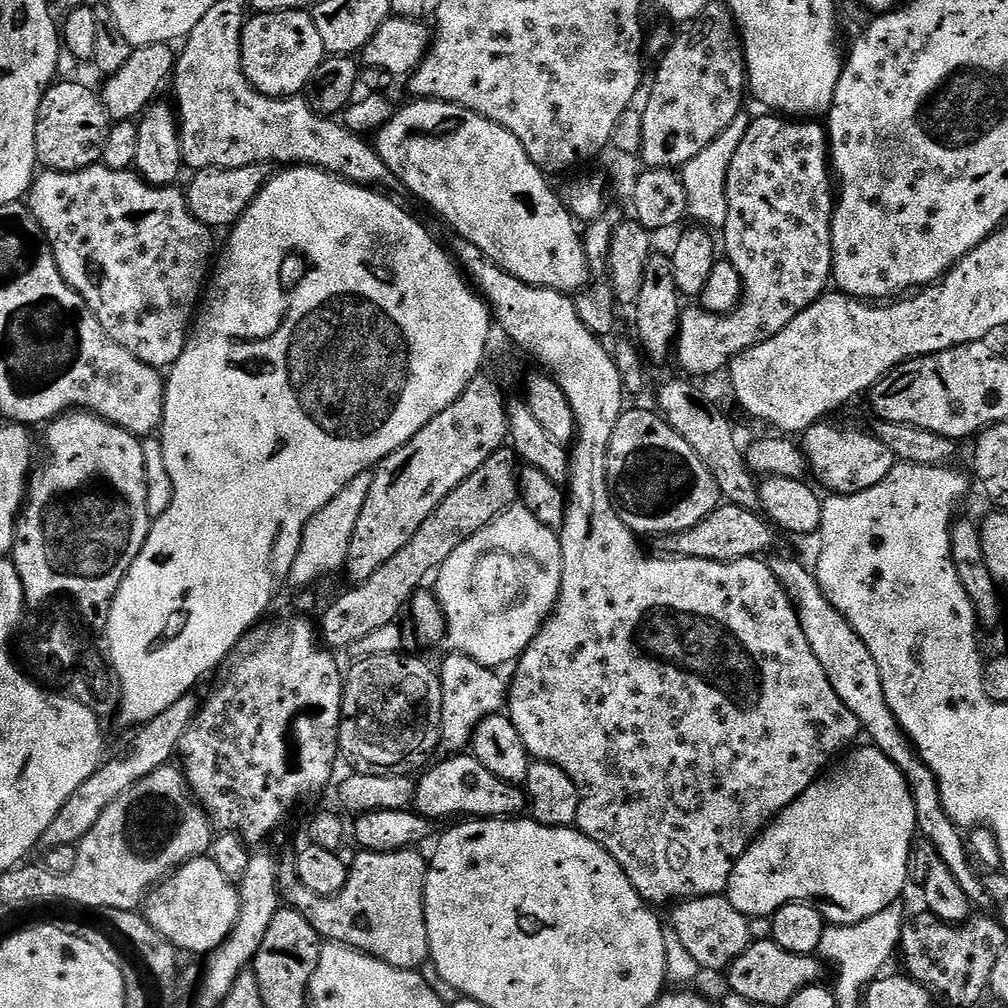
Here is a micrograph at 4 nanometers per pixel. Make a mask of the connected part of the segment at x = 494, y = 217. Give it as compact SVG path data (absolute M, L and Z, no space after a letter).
M416 98L411 102L413 104L408 104L405 108L401 107L397 110L390 118L390 122L382 125L379 132L375 133L374 136L376 152L382 158L382 162L387 168L394 173L397 181L401 185L405 184L422 203L429 204L456 231L455 235L459 239L478 246L478 250L482 250L482 254L486 254L486 258L493 260L499 268L506 270L514 278L518 278L527 284L532 284L535 288L553 288L556 292L565 294L579 293L589 283L590 273L588 270L588 259L584 253L584 242L578 228L576 232L576 227L578 227L577 221L572 213L568 211L568 207L565 206L563 200L560 199L557 189L555 187L552 189L548 185L549 177L541 172L539 166L530 158L530 154L526 154L522 142L518 142L518 138L514 138L514 134L510 134L510 130L490 122L485 116L480 116L468 108L463 108L460 104L451 104L449 100Z

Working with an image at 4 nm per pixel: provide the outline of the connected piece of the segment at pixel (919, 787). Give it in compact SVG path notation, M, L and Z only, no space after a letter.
M773 555L770 567L774 578L782 586L782 590L792 601L798 614L798 622L802 626L802 634L806 634L806 642L810 642L810 650L814 650L814 658L822 666L822 671L834 686L834 694L842 698L842 702L858 718L862 725L863 735L869 736L871 743L886 754L908 780L908 788L915 806L915 820L919 835L938 850L942 862L946 863L955 880L962 887L973 907L982 912L993 909L993 899L983 882L983 877L976 874L972 868L973 861L966 851L966 844L959 828L945 814L941 806L941 794L937 780L931 770L924 764L924 760L917 754L912 741L905 736L903 730L892 716L890 706L886 702L886 694L882 690L882 678L878 670L878 662L874 662L874 654L858 638L858 634L851 628L844 617L832 607L824 598L820 584L816 581L815 571L803 568L796 560L786 560L782 556Z

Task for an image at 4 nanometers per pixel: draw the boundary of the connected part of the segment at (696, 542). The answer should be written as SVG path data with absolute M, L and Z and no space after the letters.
M724 502L702 522L698 522L698 526L673 536L665 536L662 544L663 551L671 557L685 556L695 560L730 562L760 558L765 555L763 552L771 553L772 543L776 540L775 534L777 535L773 525L763 515Z

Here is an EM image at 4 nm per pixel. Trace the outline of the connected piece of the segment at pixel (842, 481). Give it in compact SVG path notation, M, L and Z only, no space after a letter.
M821 422L802 433L802 449L808 460L811 475L816 475L817 485L825 484L832 494L851 494L870 490L870 486L878 486L886 474L898 463L894 454L886 450L886 446L876 435L855 432L852 428L835 428L832 422Z

